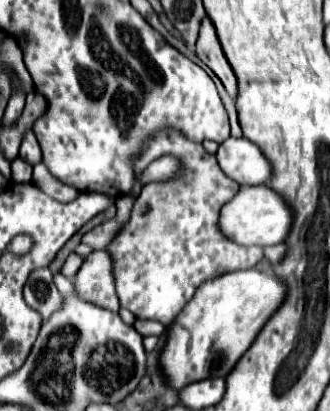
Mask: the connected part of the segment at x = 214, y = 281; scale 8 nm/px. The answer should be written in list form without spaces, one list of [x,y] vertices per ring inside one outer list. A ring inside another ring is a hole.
[[[255,268],[225,272],[201,284],[197,294],[181,310],[181,316],[167,326],[165,346],[159,356],[165,382],[175,390],[181,390],[197,380],[225,378],[249,350],[269,316],[281,306],[285,290],[285,284],[277,276]]]

